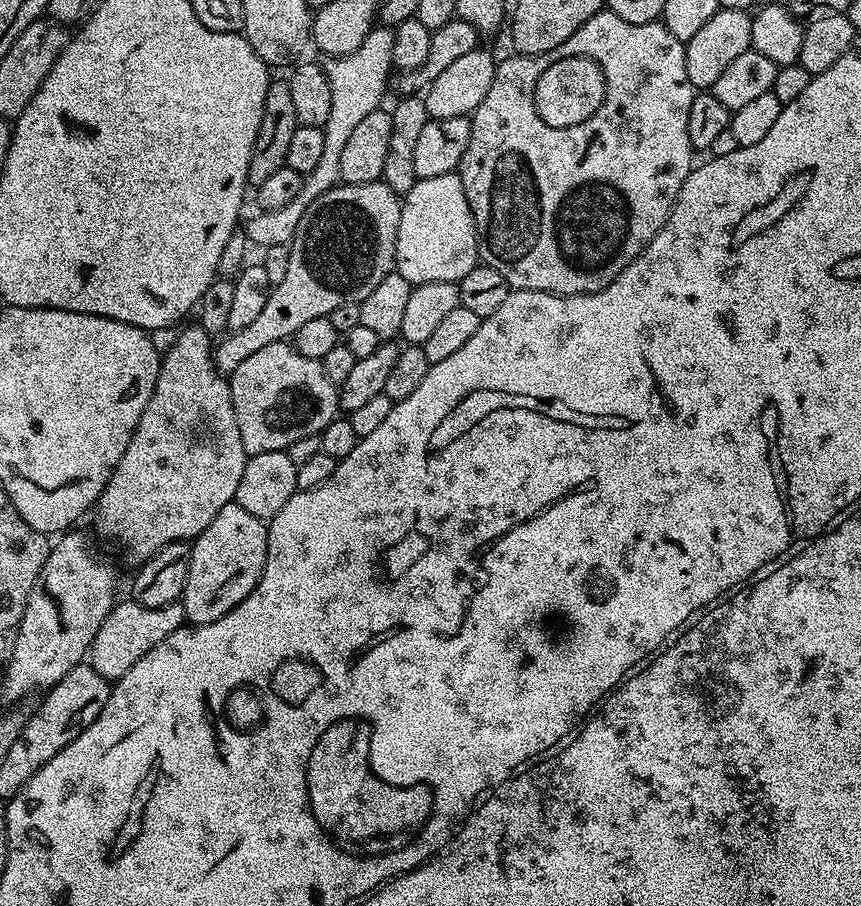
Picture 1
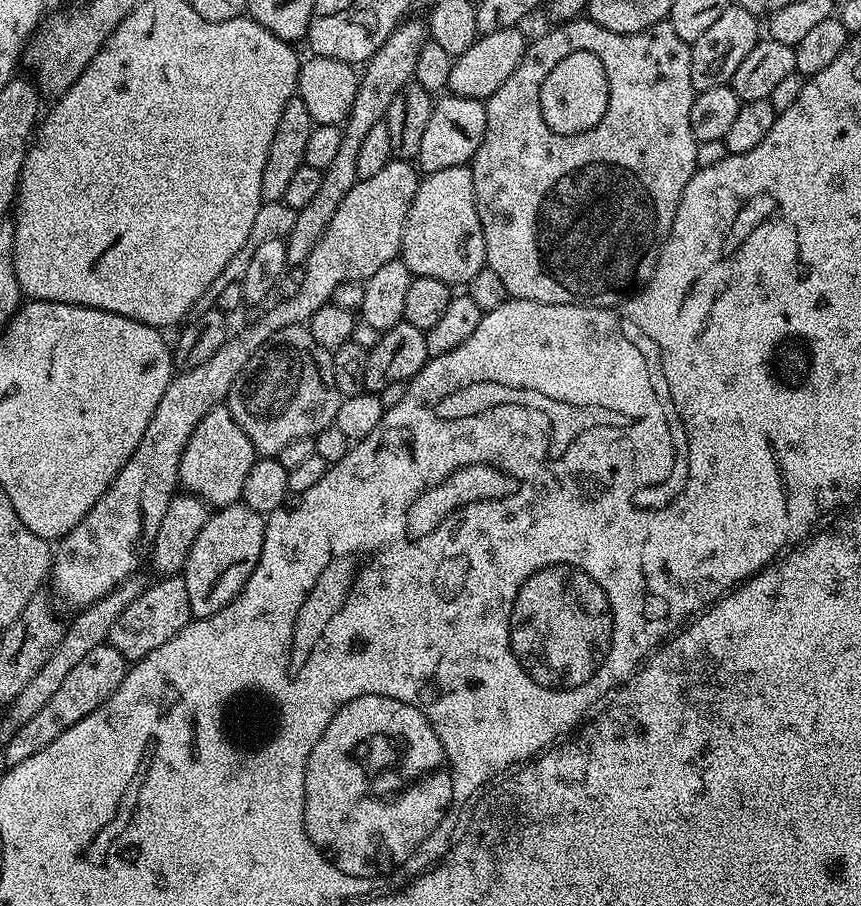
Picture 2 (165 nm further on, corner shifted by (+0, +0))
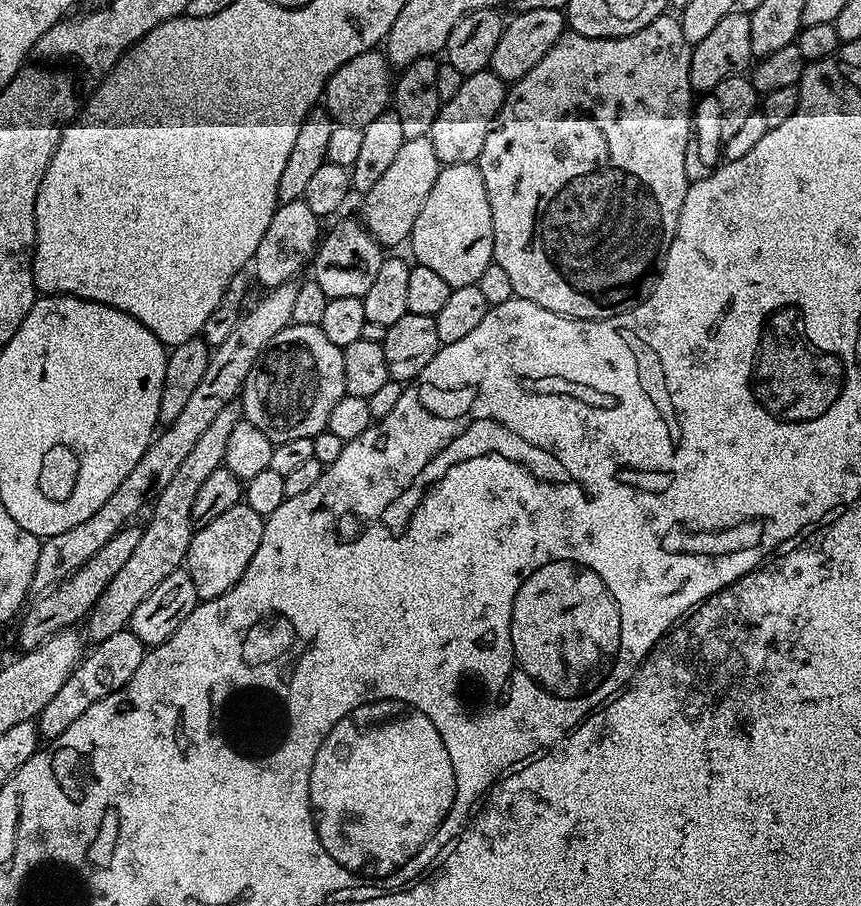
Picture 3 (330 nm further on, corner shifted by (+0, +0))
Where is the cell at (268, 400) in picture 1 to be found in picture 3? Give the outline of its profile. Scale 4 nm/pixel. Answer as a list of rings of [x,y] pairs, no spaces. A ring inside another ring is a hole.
[[[291,323],[288,327],[270,338],[270,346],[262,350],[258,362],[250,370],[244,383],[244,391],[238,399],[244,408],[244,419],[258,426],[266,438],[275,443],[290,442],[290,438],[312,438],[328,427],[330,410],[345,396],[343,348],[334,346],[326,334],[322,334],[319,324],[300,325]]]

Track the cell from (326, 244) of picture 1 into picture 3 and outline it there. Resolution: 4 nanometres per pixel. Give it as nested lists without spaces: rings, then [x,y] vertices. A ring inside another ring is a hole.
[[[419,136],[404,141],[402,150],[394,157],[394,163],[382,174],[382,179],[363,193],[364,216],[362,223],[368,233],[385,249],[396,250],[400,243],[407,241],[414,230],[414,222],[426,203],[430,189],[438,178],[442,165],[428,136]]]

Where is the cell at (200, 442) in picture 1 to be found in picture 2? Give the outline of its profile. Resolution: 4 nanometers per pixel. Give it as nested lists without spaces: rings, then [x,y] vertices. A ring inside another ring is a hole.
[[[226,406],[215,408],[198,422],[194,434],[190,434],[190,442],[186,442],[186,450],[182,450],[179,487],[194,496],[201,496],[209,506],[225,508],[241,499],[246,474],[250,474],[250,466],[257,458],[250,438],[242,434],[242,426],[234,422],[230,410]]]

